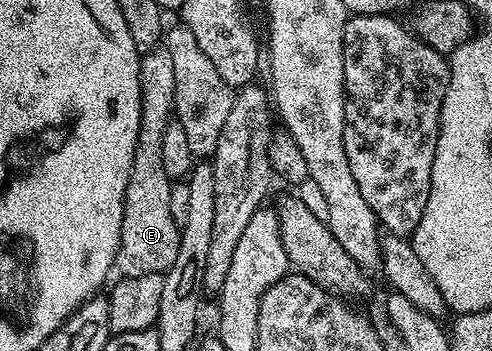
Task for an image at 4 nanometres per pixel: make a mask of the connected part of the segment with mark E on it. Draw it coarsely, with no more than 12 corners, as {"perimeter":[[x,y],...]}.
{"perimeter":[[140,59],[140,130],[115,268],[167,274],[181,226],[162,139],[174,114],[174,59]]}

